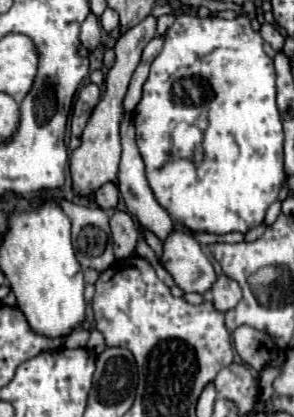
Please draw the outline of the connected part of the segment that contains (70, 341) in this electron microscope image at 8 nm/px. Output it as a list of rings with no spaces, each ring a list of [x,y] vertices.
[[[77,328],[73,330],[69,335],[65,339],[64,347],[74,349],[86,346],[90,332],[83,328]]]

